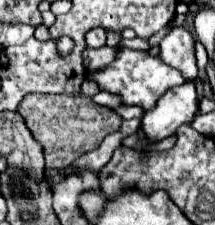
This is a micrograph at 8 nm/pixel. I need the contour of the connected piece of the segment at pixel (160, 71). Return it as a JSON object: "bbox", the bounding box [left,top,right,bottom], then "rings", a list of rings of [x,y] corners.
{"bbox":[89,48,187,110],"rings":[[[119,48],[117,60],[111,66],[101,68],[97,72],[89,72],[89,76],[95,78],[95,82],[99,84],[101,90],[119,94],[123,98],[123,104],[137,104],[137,106],[141,106],[145,110],[155,108],[157,100],[169,88],[187,82],[185,76],[177,68],[171,68],[161,58],[151,56],[149,52],[139,52],[139,50],[129,50],[129,48]]]}

